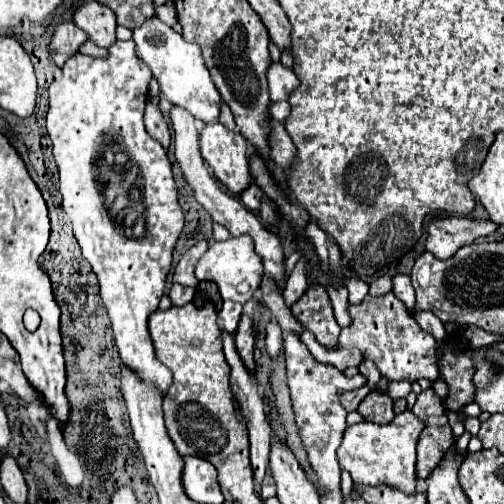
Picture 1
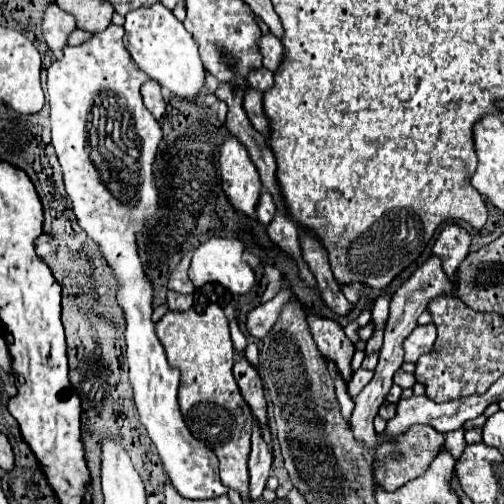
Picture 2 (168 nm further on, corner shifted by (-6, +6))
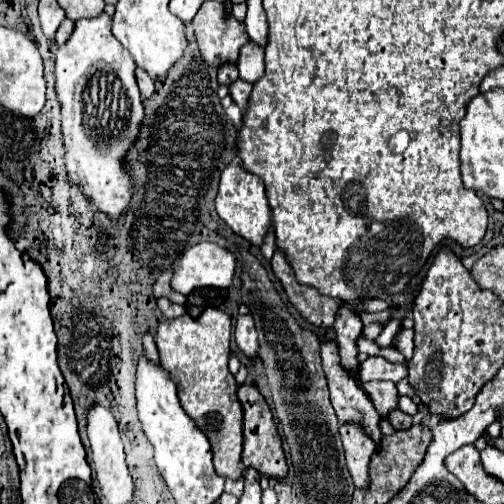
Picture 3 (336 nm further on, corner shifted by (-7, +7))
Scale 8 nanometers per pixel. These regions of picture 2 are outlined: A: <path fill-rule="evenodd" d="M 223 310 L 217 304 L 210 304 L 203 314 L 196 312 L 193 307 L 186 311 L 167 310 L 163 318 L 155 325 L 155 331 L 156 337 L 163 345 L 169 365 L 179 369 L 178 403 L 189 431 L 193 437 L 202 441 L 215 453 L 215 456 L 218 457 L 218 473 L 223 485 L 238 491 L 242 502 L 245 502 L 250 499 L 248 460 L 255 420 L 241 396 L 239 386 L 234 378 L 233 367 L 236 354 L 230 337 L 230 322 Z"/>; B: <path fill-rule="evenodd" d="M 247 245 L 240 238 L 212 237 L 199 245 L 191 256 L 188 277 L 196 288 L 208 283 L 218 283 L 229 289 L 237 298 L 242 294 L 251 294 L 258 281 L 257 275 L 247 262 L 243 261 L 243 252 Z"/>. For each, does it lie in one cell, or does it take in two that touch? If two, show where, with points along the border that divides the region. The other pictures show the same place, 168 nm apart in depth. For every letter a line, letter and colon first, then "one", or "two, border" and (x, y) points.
A: one
B: one

